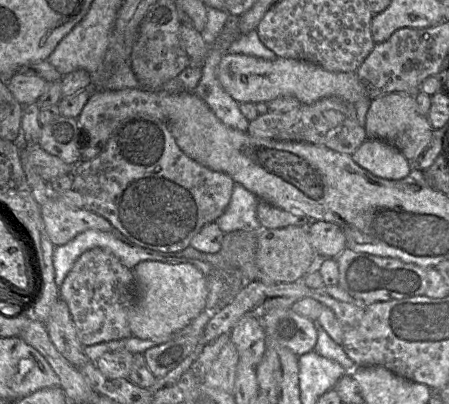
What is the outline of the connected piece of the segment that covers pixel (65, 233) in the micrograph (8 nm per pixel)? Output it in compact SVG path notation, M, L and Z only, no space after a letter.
M51 192L41 206L41 215L51 243L65 245L88 230L114 233L116 230L104 217L87 209L71 208Z

